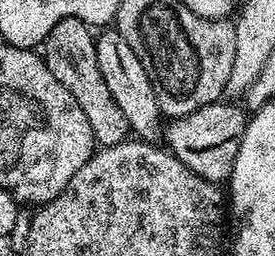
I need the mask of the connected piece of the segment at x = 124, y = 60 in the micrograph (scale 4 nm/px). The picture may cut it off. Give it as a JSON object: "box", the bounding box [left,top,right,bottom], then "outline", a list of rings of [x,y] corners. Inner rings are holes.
{"box":[96,27,162,143],"outline":[[[115,27],[105,28],[101,33],[104,34],[96,37],[96,50],[98,51],[98,67],[102,70],[102,79],[106,79],[106,87],[110,95],[114,95],[114,103],[118,103],[122,115],[126,115],[129,130],[137,138],[149,143],[155,142],[156,136],[159,133],[161,136],[162,133],[162,114],[150,75],[146,67],[142,67],[142,59],[134,55],[134,47],[130,47],[130,43],[122,39],[122,35]]]}

